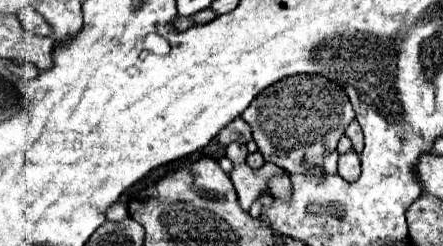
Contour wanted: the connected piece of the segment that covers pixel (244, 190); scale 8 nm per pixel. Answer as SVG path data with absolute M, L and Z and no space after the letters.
M247 163L235 165L231 171L231 181L237 189L239 205L247 213L253 205L253 201L267 191L267 181L277 177L277 175L287 175L285 169L279 169L277 165L265 163L261 169L251 169Z

